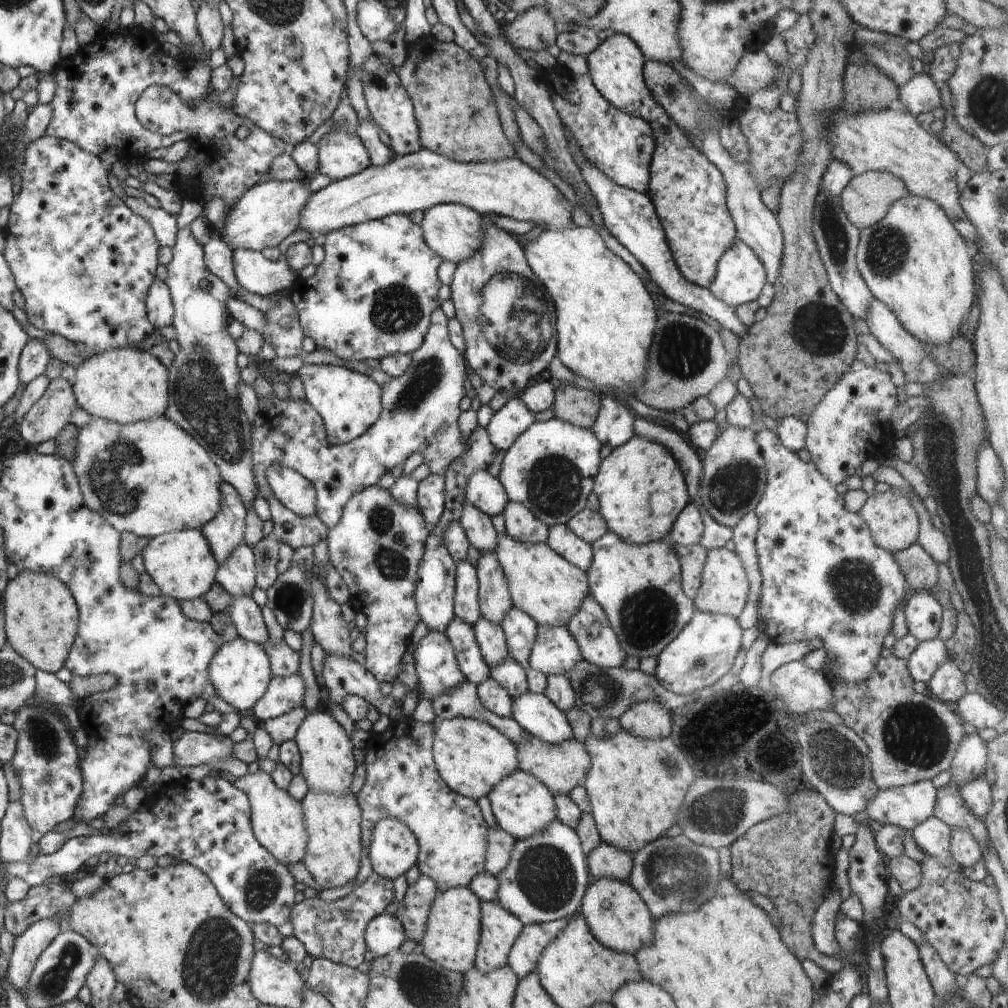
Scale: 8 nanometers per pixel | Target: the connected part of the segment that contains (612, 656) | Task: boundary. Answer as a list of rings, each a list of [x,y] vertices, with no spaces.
[[[586,596],[580,610],[565,626],[578,644],[582,659],[602,668],[622,667],[627,654],[600,604]]]

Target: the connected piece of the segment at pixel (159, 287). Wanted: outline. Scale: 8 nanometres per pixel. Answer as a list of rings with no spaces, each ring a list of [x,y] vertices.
[[[154,277],[154,282],[146,295],[146,318],[156,330],[172,326],[174,310],[168,286]]]

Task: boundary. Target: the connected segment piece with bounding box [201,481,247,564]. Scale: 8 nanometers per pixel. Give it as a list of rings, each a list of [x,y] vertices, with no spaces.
[[[220,482],[220,496],[218,514],[202,526],[201,531],[216,562],[226,564],[230,554],[243,543],[247,510],[238,492],[228,482]]]

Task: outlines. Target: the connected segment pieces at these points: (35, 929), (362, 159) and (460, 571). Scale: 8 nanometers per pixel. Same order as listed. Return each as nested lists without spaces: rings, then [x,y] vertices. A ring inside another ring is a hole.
[[[52,916],[34,922],[28,930],[15,937],[5,976],[18,992],[24,993],[38,956],[64,927],[65,921],[60,916]]]
[[[332,132],[317,142],[319,173],[332,180],[342,180],[362,172],[371,160],[356,133]]]
[[[468,561],[457,562],[456,566],[454,614],[456,618],[474,626],[481,617],[477,570]]]

